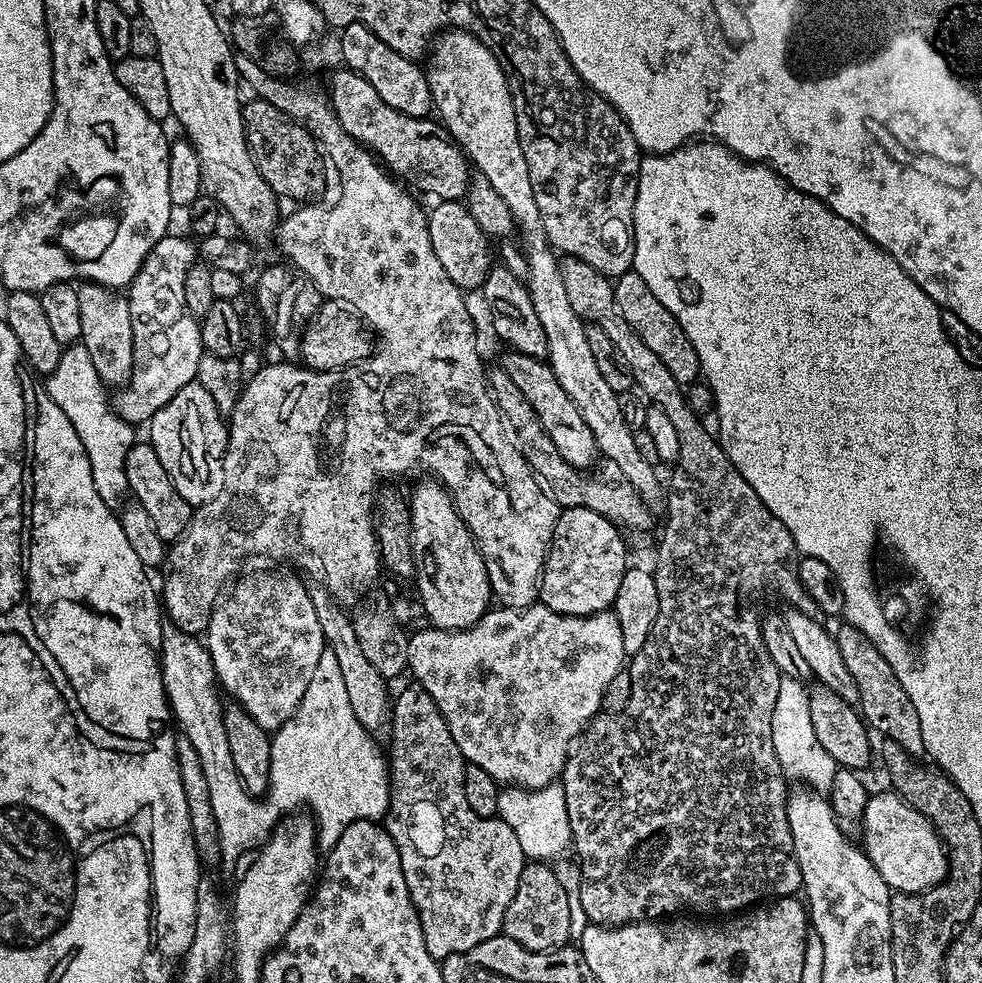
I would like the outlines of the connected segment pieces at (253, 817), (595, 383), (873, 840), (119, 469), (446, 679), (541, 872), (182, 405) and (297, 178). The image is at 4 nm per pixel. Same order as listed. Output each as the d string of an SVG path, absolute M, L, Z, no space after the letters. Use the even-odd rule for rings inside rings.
M165 631L160 642L160 673L175 723L183 736L190 738L194 750L198 750L198 759L202 761L202 771L206 774L206 783L210 789L210 807L214 810L214 822L218 824L221 861L232 864L239 856L247 857L255 853L271 836L273 828L285 816L303 809L300 808L303 804L308 804L307 811L316 826L317 845L324 850L330 850L336 845L338 838L342 838L342 830L346 830L350 822L379 821L387 816L390 775L386 756L382 748L380 752L379 746L372 741L375 740L373 733L367 732L362 722L358 722L354 716L342 679L342 670L338 667L338 658L334 658L334 650L324 647L322 658L318 658L318 670L314 670L314 678L310 678L310 686L306 686L306 694L296 715L275 729L270 750L270 782L263 798L251 796L234 770L234 758L230 758L230 742L226 738L222 702L216 698L216 671L212 668L207 647L197 637L185 632Z
M449 29L437 35L429 58L425 76L441 125L464 151L477 173L484 176L501 195L517 221L517 229L525 244L522 251L530 268L528 293L534 302L534 314L538 314L538 322L542 322L542 330L546 330L546 359L554 370L554 378L558 378L562 390L570 394L570 402L578 406L578 414L582 414L586 426L590 426L594 442L598 442L600 447L600 456L614 462L640 499L649 509L656 510L659 504L661 507L665 503L665 485L662 480L660 484L657 465L644 457L636 441L637 433L626 424L618 406L617 392L610 390L606 378L602 378L598 370L598 362L594 362L585 321L574 314L574 306L570 306L570 298L566 298L558 256L546 234L538 202L534 200L529 167L520 144L513 96L502 66L494 53L467 29Z
M887 790L888 792L880 792L869 795L866 806L864 807L864 819L862 821L862 836L864 832L864 844L862 843L863 851L867 852L870 862L874 862L874 870L878 870L878 874L882 874L882 882L886 882L888 887L896 894L915 894L917 892L925 892L928 888L933 888L935 884L943 882L945 876L948 874L948 853L944 846L944 841L941 840L940 835L936 833L936 828L927 818L924 817L918 810L914 810L914 806L910 806L907 802L899 796L894 790Z
M77 342L71 346L65 347L60 353L60 361L58 366L54 366L54 370L47 373L48 380L48 396L51 407L62 410L62 414L66 418L70 418L70 426L72 431L78 434L80 446L86 450L86 458L88 459L88 474L94 482L94 490L98 496L104 499L105 505L119 505L125 499L128 492L128 483L126 482L126 454L132 449L134 443L133 425L127 420L123 420L115 407L110 403L110 398L106 393L105 385L100 383L98 378L98 370L94 370L94 362L90 362L90 354L86 354L84 345Z
M539 602L529 604L526 608L493 607L485 612L483 618L474 626L451 632L445 628L423 626L408 638L408 672L415 683L420 684L434 698L434 706L446 718L446 726L450 726L450 738L458 742L458 750L467 763L482 766L490 778L494 778L501 786L515 786L523 789L536 789L553 783L563 773L564 763L574 741L588 727L592 719L601 711L606 694L606 686L622 671L626 664L624 647L622 646L622 628L618 626L615 611L595 612L593 616L560 616L554 610Z
M544 862L525 863L522 878L518 878L518 890L510 906L506 906L503 935L514 938L531 952L548 952L552 948L562 948L569 943L570 907L566 890L560 881L557 869L548 868Z
M195 382L182 386L162 410L153 414L147 425L150 443L158 454L166 474L174 482L174 490L186 498L186 502L199 506L210 502L218 490L222 490L224 477L224 451L228 445L228 426L220 415L214 398ZM149 427L149 428L148 428Z
M252 98L249 104L247 101L243 105L243 109L248 149L258 166L258 174L266 178L270 190L275 192L277 197L289 196L292 200L300 200L296 202L307 201L315 197L312 196L315 192L322 191L324 180L320 175L324 172L325 161L316 139L285 112L270 106L270 102Z

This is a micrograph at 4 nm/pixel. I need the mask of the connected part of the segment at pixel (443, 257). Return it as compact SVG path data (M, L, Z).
M441 200L433 205L432 212L430 208L427 213L430 246L434 246L434 254L438 254L438 262L442 262L446 278L450 278L450 282L454 282L461 290L483 289L486 274L494 267L494 248L488 245L491 244L490 238L480 229L478 222L474 222L467 203Z

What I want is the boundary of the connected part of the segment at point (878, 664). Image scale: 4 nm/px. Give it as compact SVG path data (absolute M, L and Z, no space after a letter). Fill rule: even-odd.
M844 622L841 625L840 629L835 629L834 635L838 642L838 650L842 650L842 662L846 662L846 670L850 670L854 682L858 682L858 694L860 695L858 711L864 717L865 724L873 733L881 732L879 735L883 739L898 742L898 746L902 746L902 750L906 750L906 754L917 758L923 757L925 750L922 742L922 722L918 722L918 710L914 710L912 696L906 694L903 683L897 678L887 656L881 654L876 644L870 642L870 638L866 638L866 634L858 631L853 624Z

